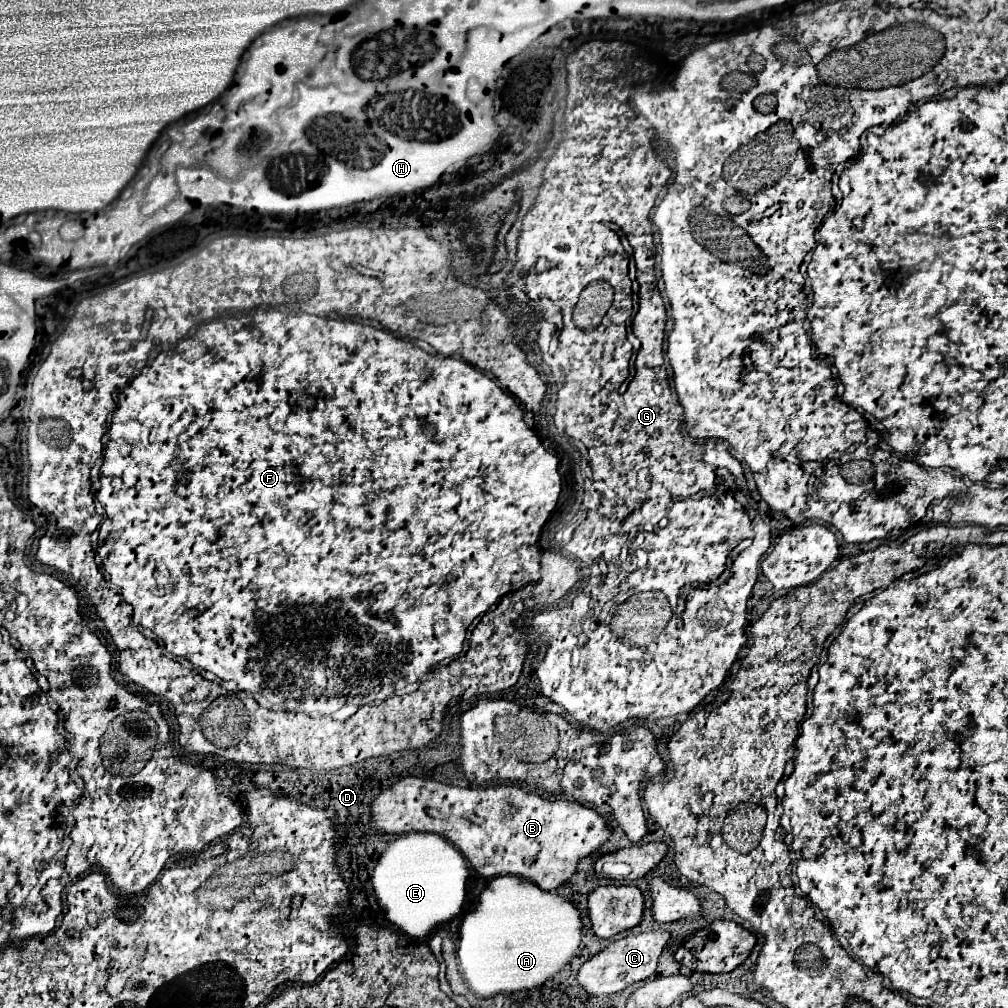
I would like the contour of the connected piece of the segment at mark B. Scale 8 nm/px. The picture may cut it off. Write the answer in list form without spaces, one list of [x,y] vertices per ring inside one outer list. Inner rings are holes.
[[[409,776],[383,790],[373,800],[371,810],[371,826],[377,830],[387,834],[439,834],[467,858],[479,876],[517,874],[545,890],[565,884],[577,872],[577,864],[597,854],[611,836],[607,822],[595,810],[577,802],[549,802],[517,786],[459,788]]]

